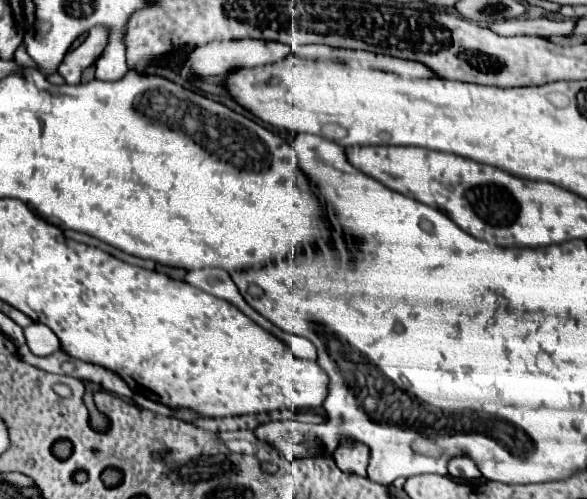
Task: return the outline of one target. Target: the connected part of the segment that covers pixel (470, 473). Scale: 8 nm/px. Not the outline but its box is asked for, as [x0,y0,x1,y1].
[448,457,480,481]

